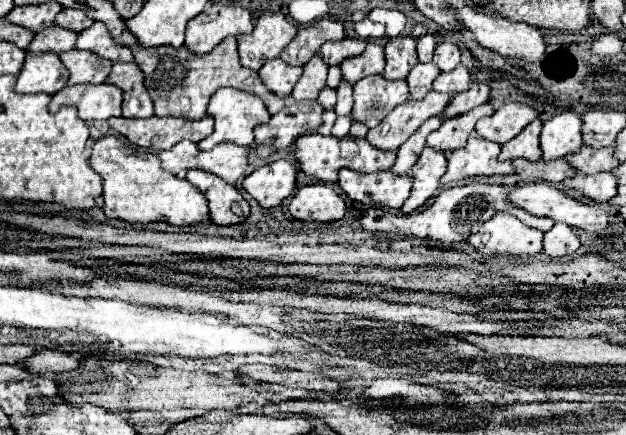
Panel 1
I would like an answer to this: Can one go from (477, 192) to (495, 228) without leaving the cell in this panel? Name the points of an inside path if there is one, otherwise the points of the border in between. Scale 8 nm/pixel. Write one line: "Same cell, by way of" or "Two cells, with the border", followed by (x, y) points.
Two cells, with the border (467, 241), (469, 236), (479, 232), (481, 226), (487, 220), (491, 220), (497, 212), (511, 214), (511, 216), (520, 220), (523, 224), (544, 233)

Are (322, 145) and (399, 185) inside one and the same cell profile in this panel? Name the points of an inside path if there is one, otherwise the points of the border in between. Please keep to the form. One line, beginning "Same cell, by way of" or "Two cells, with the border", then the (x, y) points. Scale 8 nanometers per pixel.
Two cells, with the border (337, 183), (339, 172), (343, 168), (356, 170), (357, 172), (362, 172), (363, 174), (382, 172), (391, 169)

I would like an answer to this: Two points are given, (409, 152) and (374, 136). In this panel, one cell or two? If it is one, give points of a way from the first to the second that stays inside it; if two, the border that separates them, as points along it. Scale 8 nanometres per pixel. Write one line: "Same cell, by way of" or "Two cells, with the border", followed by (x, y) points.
Two cells, with the border (396, 152), (429, 118), (435, 116), (442, 117)

